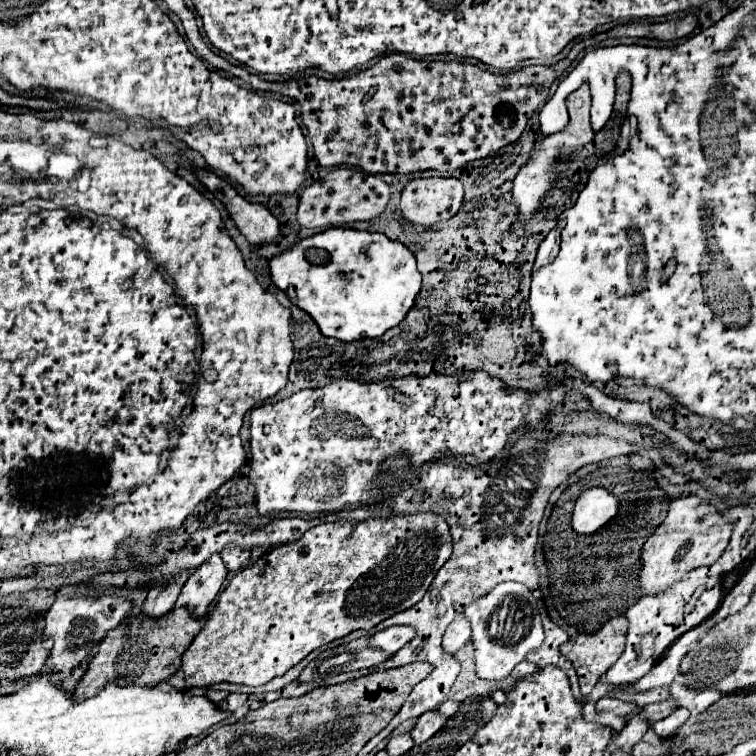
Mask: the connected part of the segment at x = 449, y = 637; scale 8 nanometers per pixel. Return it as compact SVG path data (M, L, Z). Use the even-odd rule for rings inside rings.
M458 615L446 629L444 633L444 641L442 641L442 647L446 653L456 653L460 647L466 645L466 641L470 639L470 625L468 625L468 619L464 615Z

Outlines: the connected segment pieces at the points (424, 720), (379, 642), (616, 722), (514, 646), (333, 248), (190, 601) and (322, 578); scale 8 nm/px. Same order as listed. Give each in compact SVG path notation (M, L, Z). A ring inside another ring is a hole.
M426 711L426 713L418 719L416 727L412 729L414 743L416 743L416 745L422 745L424 741L428 741L434 733L438 733L438 731L444 727L446 721L448 721L446 715L438 713L438 711Z
M388 627L386 631L380 631L380 633L372 635L370 643L376 649L384 649L388 653L396 653L408 641L412 641L412 635L416 635L416 629L412 629L412 627Z
M614 713L603 714L598 719L598 723L602 725L608 725L617 732L621 731L625 727L627 722L628 719L626 717L619 717Z
M504 581L490 593L476 599L466 607L464 615L472 623L472 641L476 657L476 675L486 681L500 681L512 673L512 669L526 659L526 655L544 643L542 619L534 595L526 585Z
M342 227L296 241L268 265L274 285L316 321L322 335L340 341L380 337L396 327L414 305L422 285L416 259L402 243L390 241L382 233Z
M214 553L204 565L200 565L200 569L196 569L188 583L184 585L176 607L186 605L194 615L204 615L210 607L210 603L216 599L216 595L220 593L220 587L224 583L228 575L226 565L222 563L220 555Z
M432 511L416 515L370 517L366 521L340 519L308 529L298 541L274 547L258 561L240 569L220 593L208 623L182 657L188 687L216 683L264 685L298 665L314 649L328 645L356 629L374 629L380 621L414 607L432 585L438 569L452 555L452 535L444 517Z

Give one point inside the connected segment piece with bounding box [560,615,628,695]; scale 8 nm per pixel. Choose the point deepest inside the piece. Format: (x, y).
(591, 655)

